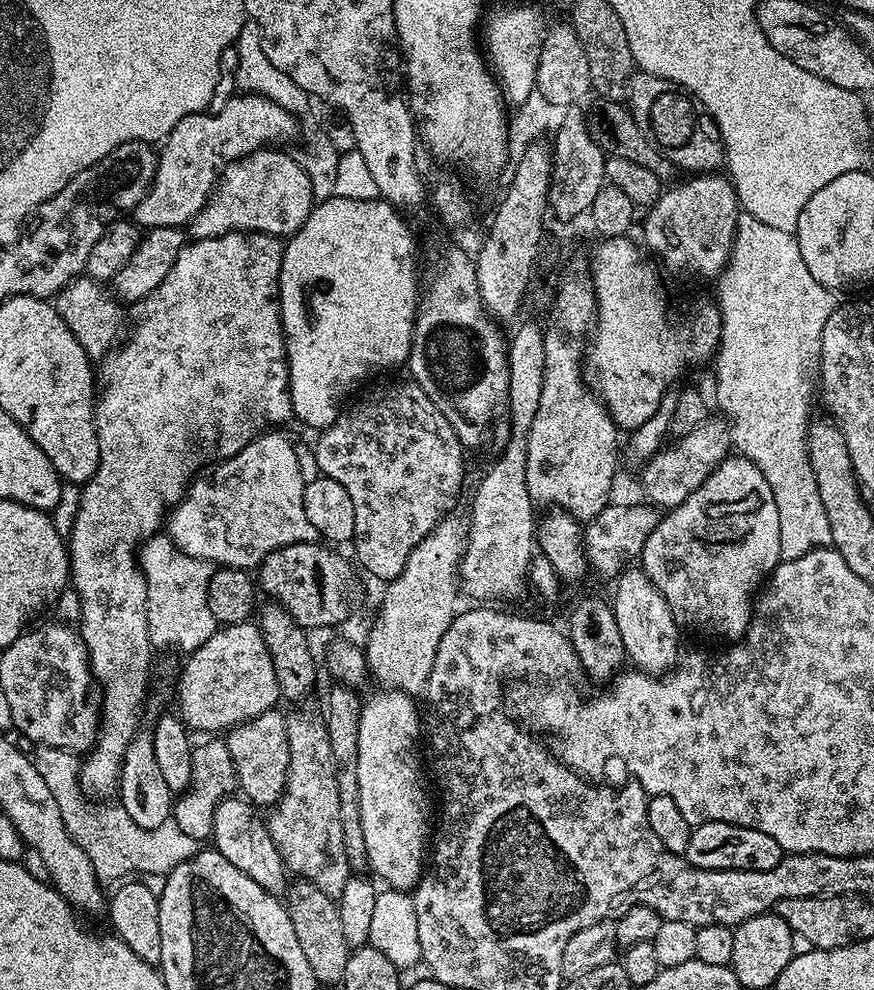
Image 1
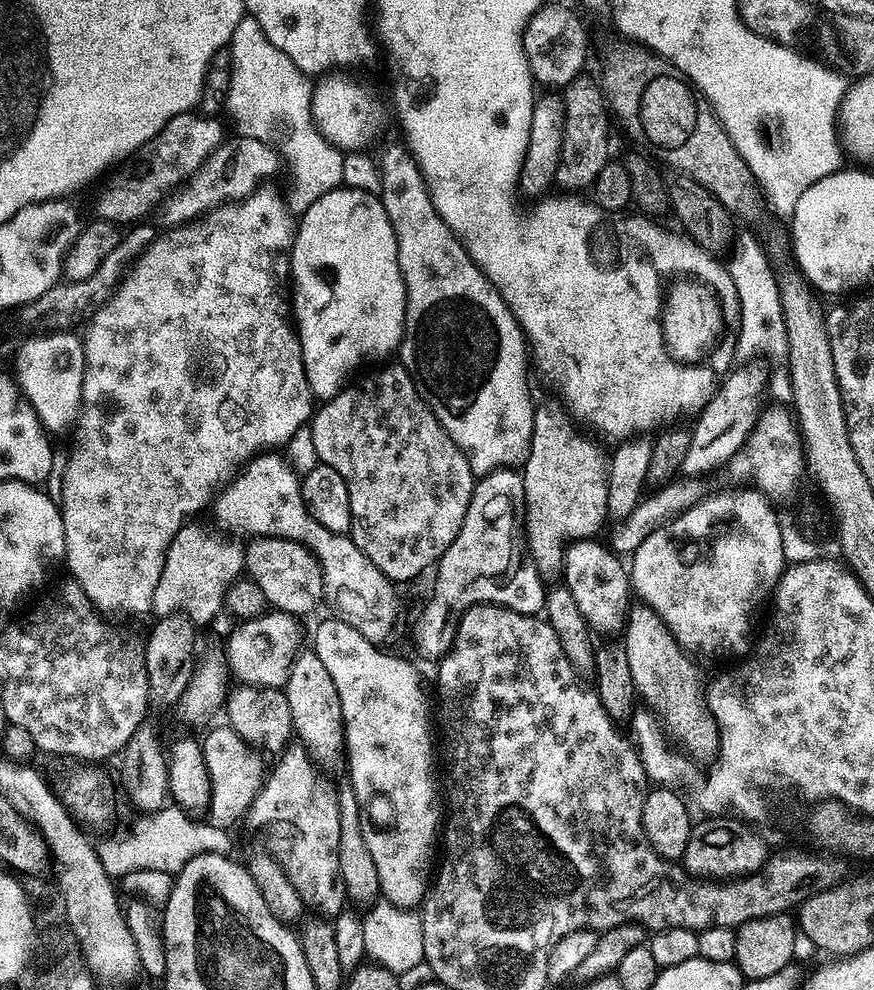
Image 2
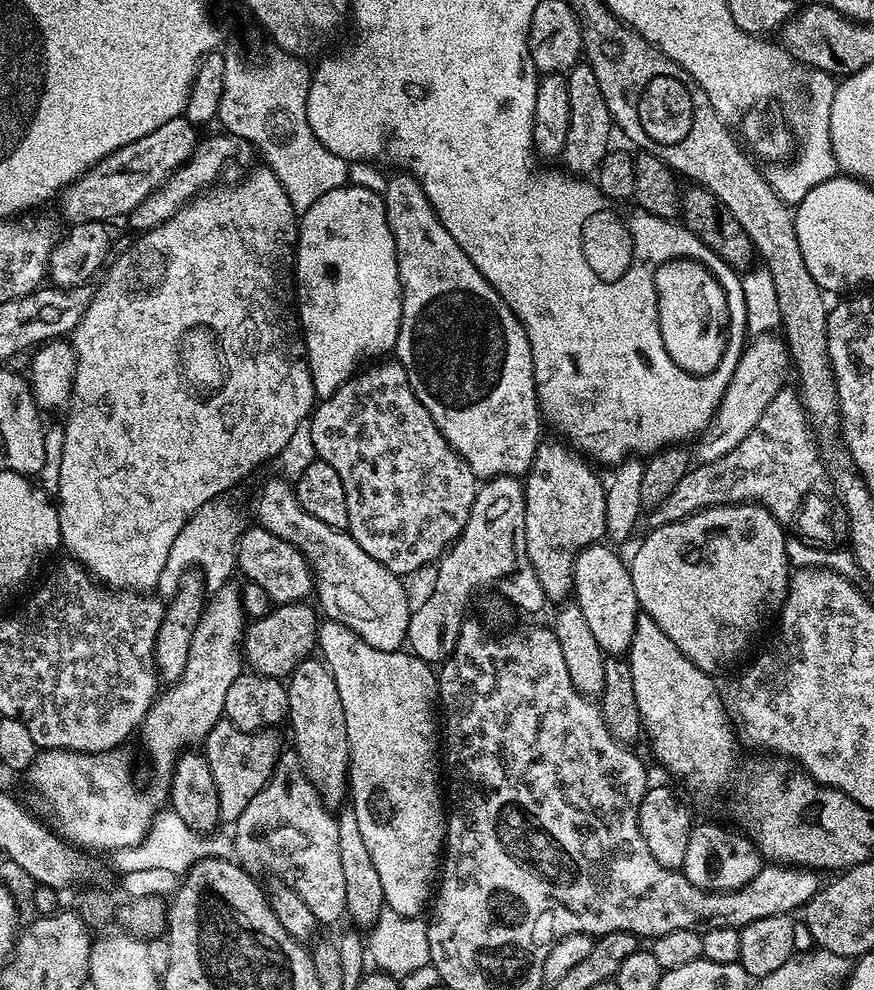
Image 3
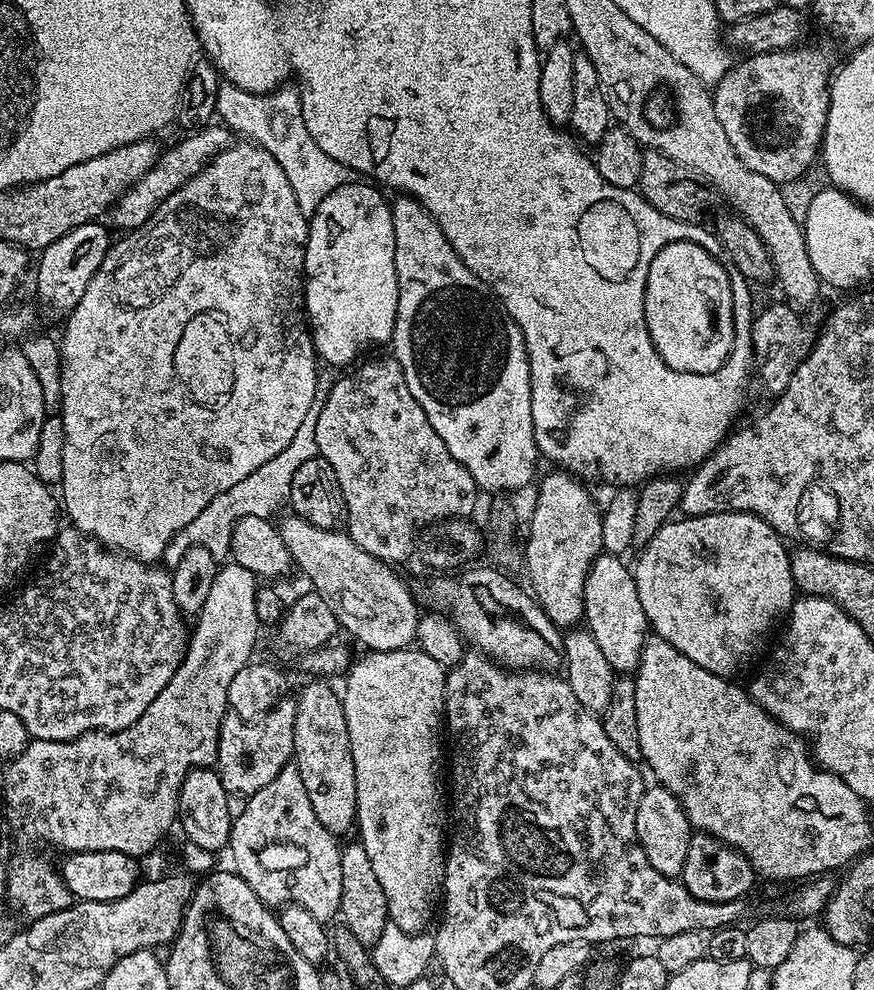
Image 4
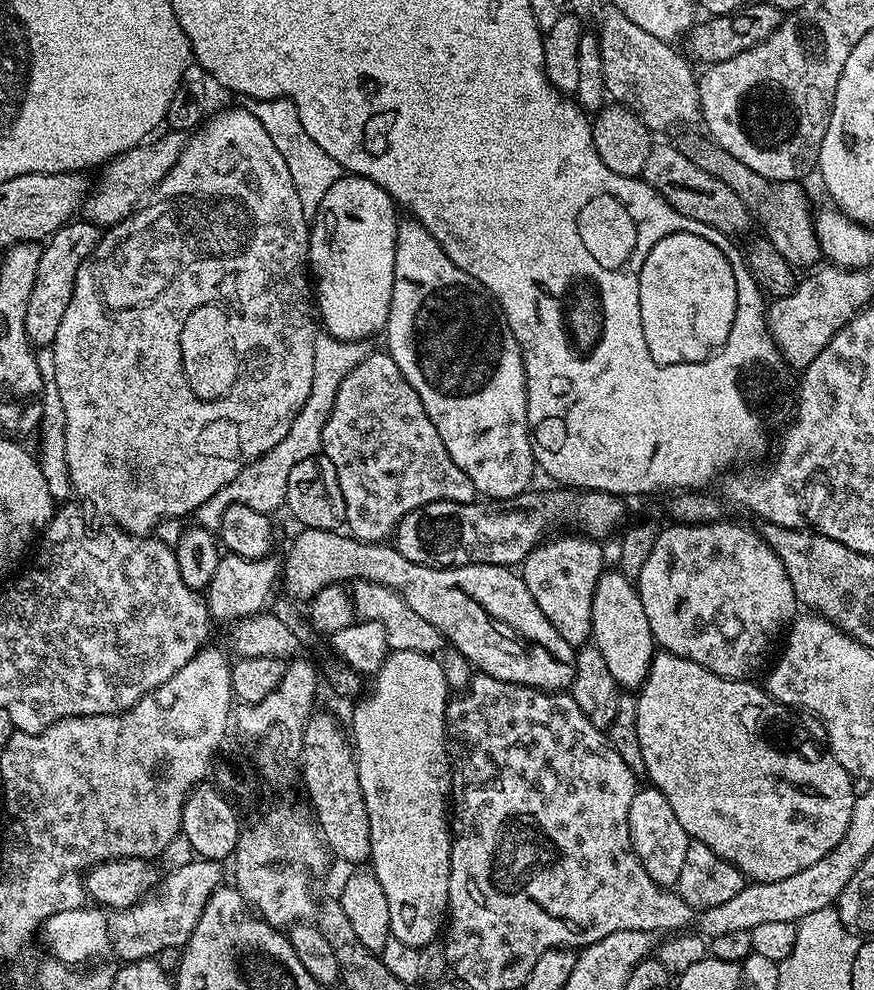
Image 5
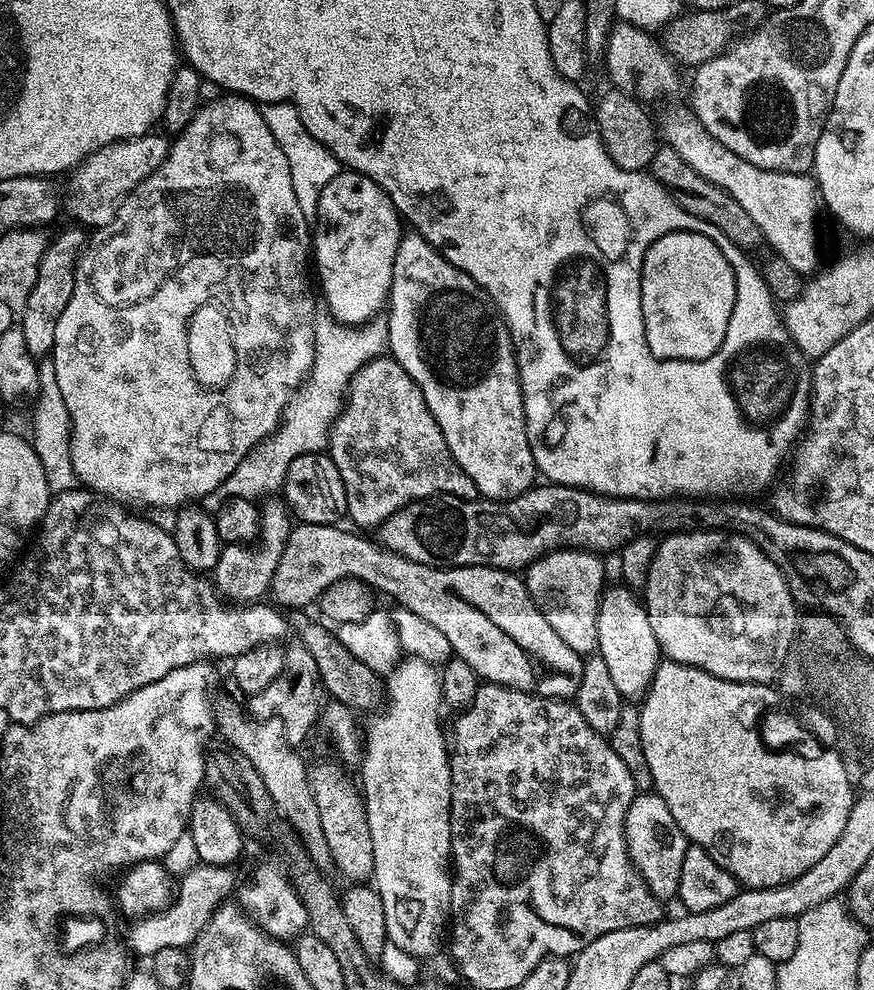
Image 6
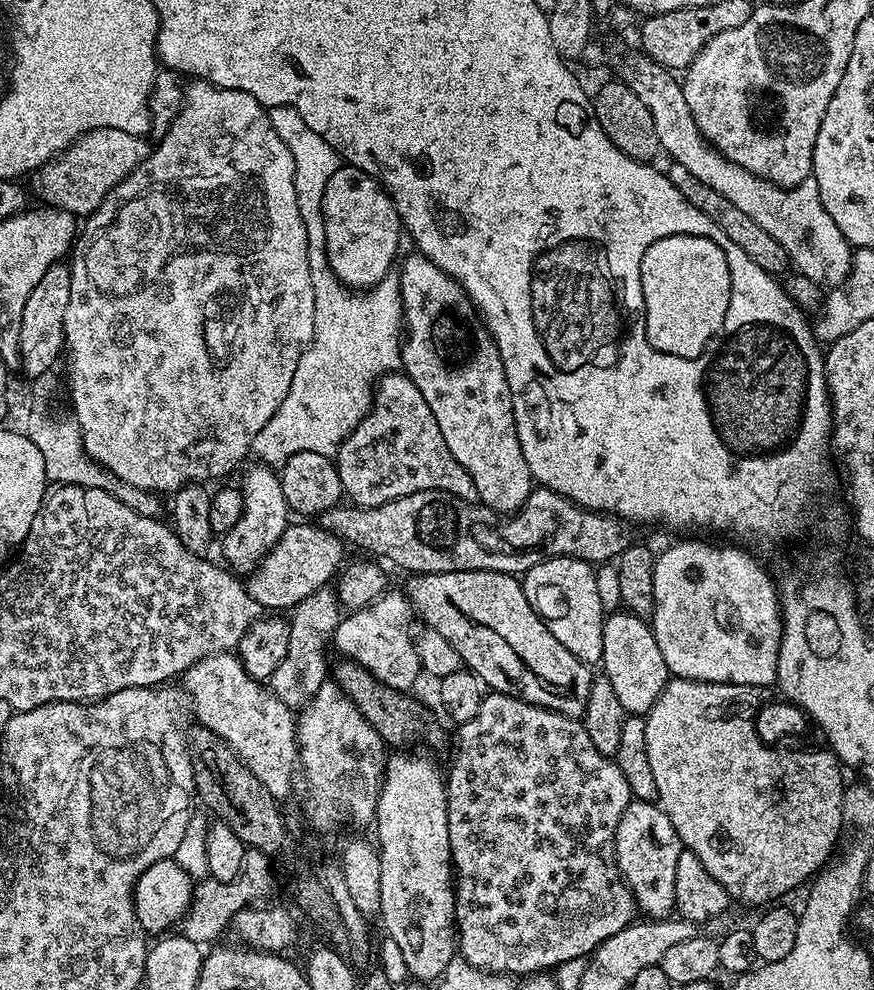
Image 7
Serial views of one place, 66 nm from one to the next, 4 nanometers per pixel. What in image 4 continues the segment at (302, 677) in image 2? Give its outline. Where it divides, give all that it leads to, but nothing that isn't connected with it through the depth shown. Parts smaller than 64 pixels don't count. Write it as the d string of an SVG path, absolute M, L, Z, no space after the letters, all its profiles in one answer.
M312 678L312 681L301 690L300 696L295 697L296 701L296 717L294 718L294 750L292 751L292 760L294 761L294 766L299 770L299 777L302 778L302 784L309 795L310 804L314 809L314 814L318 817L318 822L322 826L326 827L326 830L335 836L342 836L351 827L352 829L356 824L356 814L357 814L357 779L354 777L354 762L351 758L351 746L350 746L350 735L347 733L346 726L346 714L343 712L343 702L341 700L341 693L339 691L335 692L330 685L327 684L327 679L324 678Z

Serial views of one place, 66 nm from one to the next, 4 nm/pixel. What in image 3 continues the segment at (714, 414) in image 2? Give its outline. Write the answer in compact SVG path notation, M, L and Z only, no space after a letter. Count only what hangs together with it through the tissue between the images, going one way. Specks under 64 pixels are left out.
M760 334L753 340L756 341L753 344L751 341L740 356L738 366L734 370L728 389L724 391L724 397L712 418L712 423L695 441L697 444L694 456L701 464L709 464L730 454L730 450L734 450L734 446L738 446L738 442L742 442L742 438L746 438L746 434L754 430L758 418L762 418L762 410L766 410L766 406L770 406L770 402L781 395L784 367L789 367L790 364L787 343L776 334Z

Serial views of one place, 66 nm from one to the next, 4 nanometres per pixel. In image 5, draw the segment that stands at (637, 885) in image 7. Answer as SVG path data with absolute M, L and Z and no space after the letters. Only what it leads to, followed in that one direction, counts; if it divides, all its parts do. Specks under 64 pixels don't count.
M651 786L641 787L634 794L634 802L630 802L630 842L634 854L646 866L646 874L654 878L660 888L675 889L678 874L682 874L682 862L686 859L686 846L690 837L682 830L682 822L674 818L674 810L670 810L670 802L666 802L666 794Z

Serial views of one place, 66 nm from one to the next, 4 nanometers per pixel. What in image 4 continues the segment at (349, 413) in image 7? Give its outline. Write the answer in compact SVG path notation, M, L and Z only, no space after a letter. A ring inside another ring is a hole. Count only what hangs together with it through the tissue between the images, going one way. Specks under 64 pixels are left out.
M227 82L220 85L218 116L222 124L233 133L247 138L253 144L259 144L286 170L286 178L294 189L294 198L298 198L298 210L311 214L322 206L322 198L338 186L349 183L350 170L342 162L330 158L314 138L310 138L310 130L306 130L306 122L302 118L302 102L299 91L295 87L281 86L272 92L247 92ZM312 404L306 418L302 418L302 426L298 426L298 434L294 434L294 438L290 438L290 446L286 446L286 450L282 450L282 454L278 454L274 458L270 458L270 462L258 466L258 470L254 470L254 474L246 474L246 478L242 478L242 482L238 482L238 486L230 486L230 490L218 494L218 498L214 498L214 502L210 502L210 506L206 506L206 510L202 510L202 514L198 514L198 518L194 518L194 522L187 524L180 531L180 540L176 540L176 544L169 542L172 545L172 560L180 560L188 548L205 548L217 558L227 557L232 551L232 531L237 520L247 516L275 517L276 510L288 504L290 482L294 482L294 474L297 472L298 466L302 466L302 462L310 462L310 458L314 458L318 454L316 451L316 423L319 413L320 404Z

